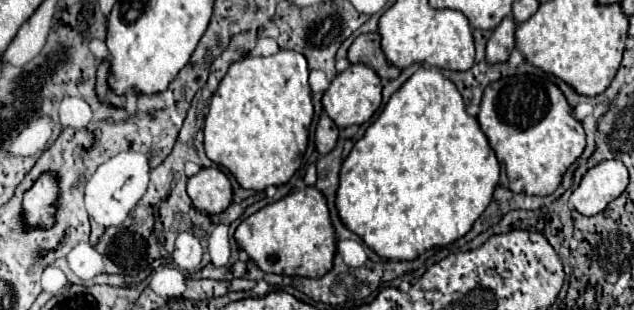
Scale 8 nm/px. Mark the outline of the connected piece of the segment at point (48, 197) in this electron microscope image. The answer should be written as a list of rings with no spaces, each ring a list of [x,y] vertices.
[[[53,175],[39,177],[23,197],[23,219],[25,219],[25,223],[29,227],[51,227],[51,223],[55,223],[55,207],[53,207],[55,199],[57,199],[57,179]]]

